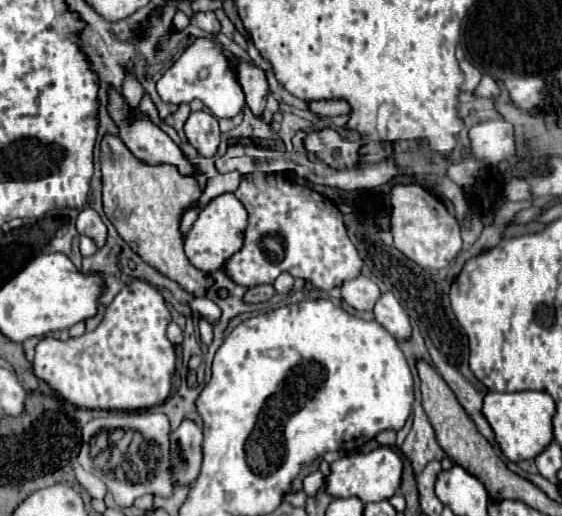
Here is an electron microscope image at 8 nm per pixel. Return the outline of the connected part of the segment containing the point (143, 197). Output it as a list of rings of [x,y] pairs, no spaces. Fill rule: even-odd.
[[[105,135],[103,137],[103,143],[101,143],[101,171],[103,171],[103,209],[105,209],[105,215],[109,217],[109,221],[119,231],[119,235],[125,241],[129,241],[129,247],[147,265],[157,269],[161,275],[177,281],[187,293],[191,293],[195,297],[205,297],[207,289],[215,283],[215,279],[209,273],[203,273],[203,271],[195,269],[189,263],[189,259],[185,257],[185,251],[183,251],[183,235],[179,231],[183,213],[187,209],[195,207],[199,197],[201,197],[201,189],[197,185],[197,179],[177,175],[177,171],[173,171],[173,167],[149,167],[149,165],[141,163],[125,147],[125,143],[115,135]]]

